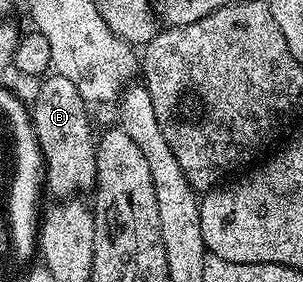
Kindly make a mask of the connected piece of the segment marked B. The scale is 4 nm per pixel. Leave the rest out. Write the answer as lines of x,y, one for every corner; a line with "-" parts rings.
55,72
49,73
37,85
34,91
36,103
30,106
30,117
32,128
37,137
38,144
41,146
41,154
44,157
44,183
47,193
48,190
53,194
56,200
72,200
83,190
91,191
96,185
96,144
97,139
92,138
92,122
88,119
89,103
74,88
74,83
66,80
66,76

